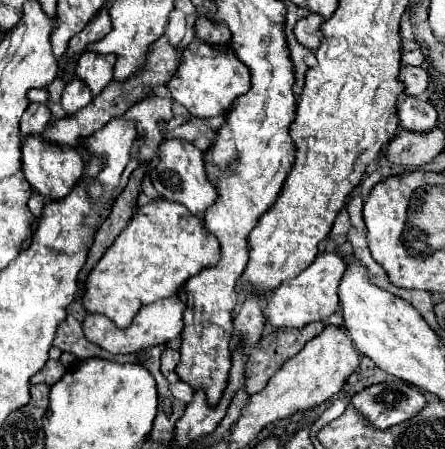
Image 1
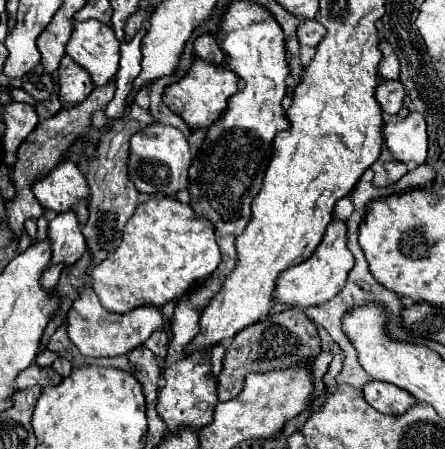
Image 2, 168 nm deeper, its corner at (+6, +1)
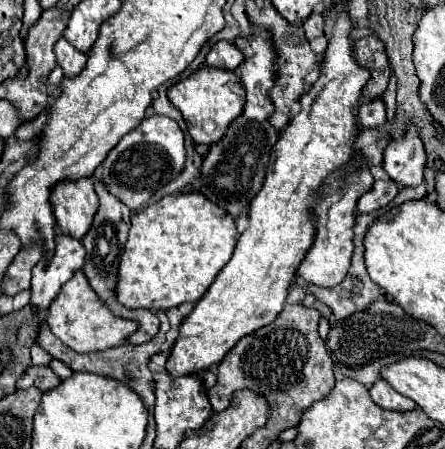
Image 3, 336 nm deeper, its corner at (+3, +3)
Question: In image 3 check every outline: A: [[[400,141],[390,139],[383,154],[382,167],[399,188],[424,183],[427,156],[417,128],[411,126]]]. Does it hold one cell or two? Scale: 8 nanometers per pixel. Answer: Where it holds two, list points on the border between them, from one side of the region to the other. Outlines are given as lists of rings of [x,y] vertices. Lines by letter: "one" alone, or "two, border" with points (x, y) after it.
A: one

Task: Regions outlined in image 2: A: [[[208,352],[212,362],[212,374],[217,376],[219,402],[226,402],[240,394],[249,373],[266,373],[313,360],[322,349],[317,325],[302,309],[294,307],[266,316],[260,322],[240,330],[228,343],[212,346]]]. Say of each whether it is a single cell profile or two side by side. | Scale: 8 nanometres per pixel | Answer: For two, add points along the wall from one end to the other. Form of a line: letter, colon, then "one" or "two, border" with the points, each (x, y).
A: two, border (226, 343), (222, 369), (217, 376)

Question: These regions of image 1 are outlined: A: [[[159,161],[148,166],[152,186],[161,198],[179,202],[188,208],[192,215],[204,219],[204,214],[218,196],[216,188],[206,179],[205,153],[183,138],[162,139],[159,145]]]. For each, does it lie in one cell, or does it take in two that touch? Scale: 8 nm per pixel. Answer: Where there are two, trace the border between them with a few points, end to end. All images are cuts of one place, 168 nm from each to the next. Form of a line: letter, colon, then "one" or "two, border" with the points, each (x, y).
A: one

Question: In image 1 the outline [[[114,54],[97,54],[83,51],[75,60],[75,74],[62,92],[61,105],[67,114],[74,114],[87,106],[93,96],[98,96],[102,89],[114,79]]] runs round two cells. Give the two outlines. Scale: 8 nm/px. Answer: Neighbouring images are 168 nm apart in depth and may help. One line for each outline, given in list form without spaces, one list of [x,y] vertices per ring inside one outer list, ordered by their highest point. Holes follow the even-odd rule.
[[[85,50],[75,60],[75,74],[88,85],[93,96],[98,96],[111,79],[114,79],[116,60],[114,54],[97,54]]]
[[[74,74],[62,92],[61,105],[67,114],[74,114],[87,106],[92,101],[93,95],[91,94],[88,85],[80,80],[77,74]]]

